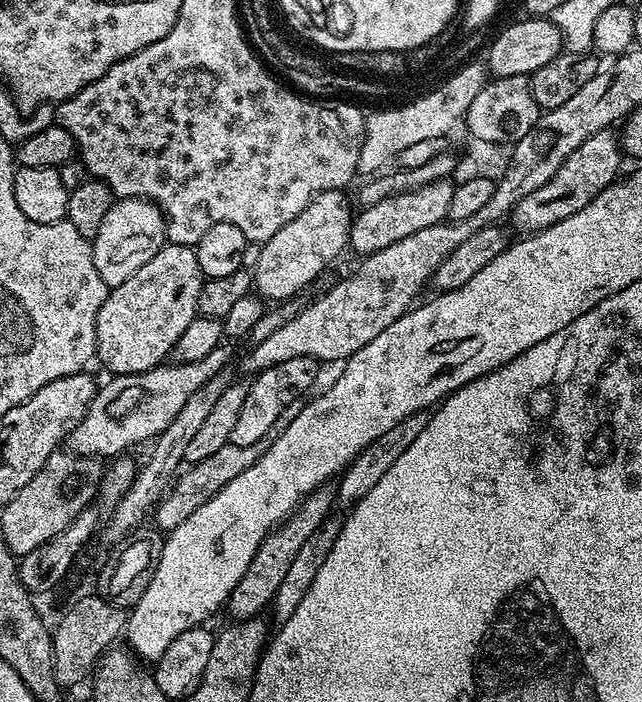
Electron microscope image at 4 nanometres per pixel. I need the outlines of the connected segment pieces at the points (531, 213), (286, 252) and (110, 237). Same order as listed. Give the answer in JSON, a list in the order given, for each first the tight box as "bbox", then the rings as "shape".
[{"bbox":[510,129,622,232],"shape":[[[611,129],[598,131],[566,158],[550,181],[518,202],[512,209],[510,221],[522,230],[521,232],[533,232],[549,228],[554,222],[560,222],[563,218],[576,214],[602,189],[617,179],[620,160],[622,161],[622,149],[617,135]]]},{"bbox":[254,191,354,302],"shape":[[[343,191],[323,192],[318,194],[294,218],[294,222],[286,222],[274,238],[259,245],[260,255],[254,269],[255,295],[268,302],[283,302],[299,297],[300,291],[320,275],[327,264],[332,264],[340,256],[343,248],[349,247],[348,235],[352,229],[354,208],[348,205]]]},{"bbox":[91,197,166,287],"shape":[[[123,197],[106,212],[98,232],[91,239],[94,268],[108,287],[126,282],[126,278],[144,266],[166,242],[164,213],[155,203],[140,197]]]}]

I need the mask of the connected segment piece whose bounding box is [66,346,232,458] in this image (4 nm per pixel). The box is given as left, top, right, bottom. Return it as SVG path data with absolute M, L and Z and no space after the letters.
M221 346L210 350L210 354L206 354L206 358L198 358L198 362L186 362L185 364L165 362L138 374L108 378L105 384L101 383L97 387L96 397L90 402L82 422L78 422L78 426L74 426L74 430L68 435L67 449L83 456L114 458L123 455L124 450L140 442L155 439L166 430L166 426L170 426L170 422L174 422L174 418L178 418L178 410L182 410L182 406L186 406L186 402L200 387L206 386L206 382L210 382L210 378L214 378L229 367L227 364L231 356L231 350L227 346Z

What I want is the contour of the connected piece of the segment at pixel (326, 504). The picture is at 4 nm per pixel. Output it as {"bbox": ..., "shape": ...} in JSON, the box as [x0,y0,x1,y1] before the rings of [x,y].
{"bbox":[226,485,336,620],"shape":[[[324,485],[311,492],[307,499],[296,508],[277,529],[272,529],[266,539],[261,542],[255,556],[247,567],[245,574],[228,596],[226,612],[232,616],[231,619],[247,620],[257,617],[263,607],[264,609],[274,599],[282,579],[284,579],[291,563],[302,544],[314,534],[317,528],[325,521],[331,513],[332,502],[335,503],[336,492],[331,485]]]}

